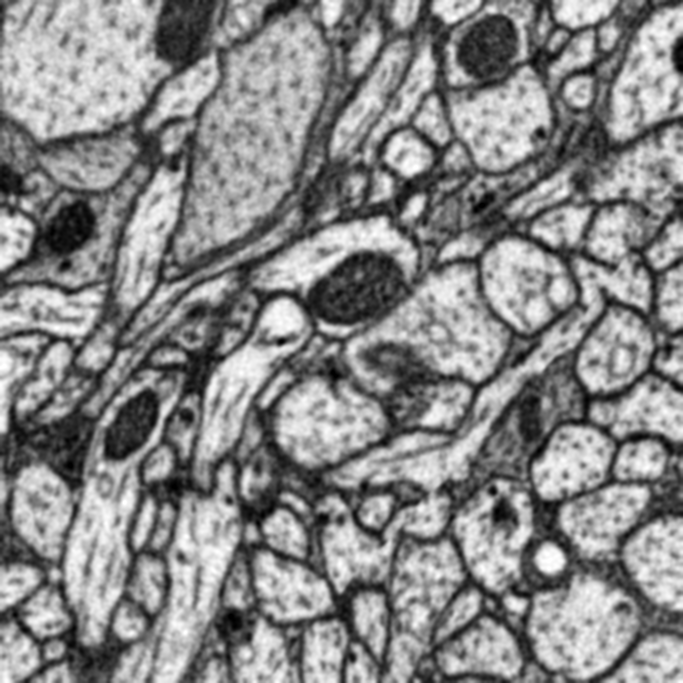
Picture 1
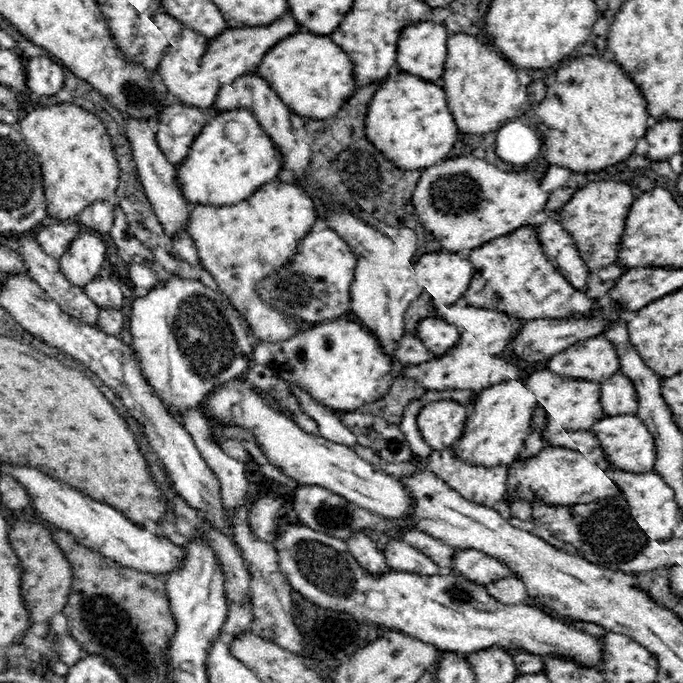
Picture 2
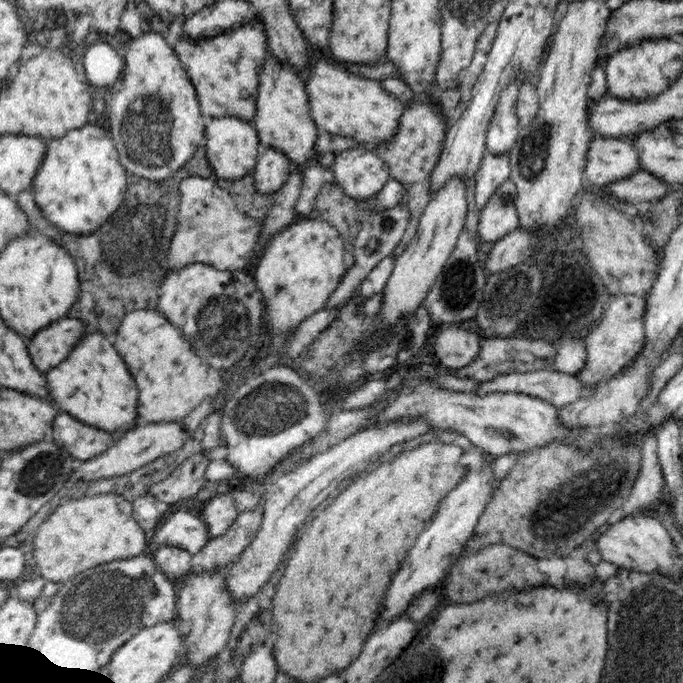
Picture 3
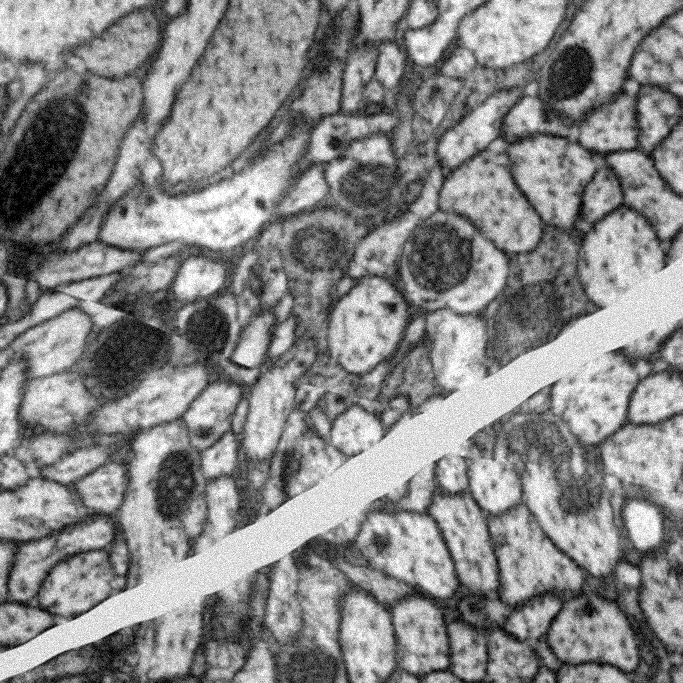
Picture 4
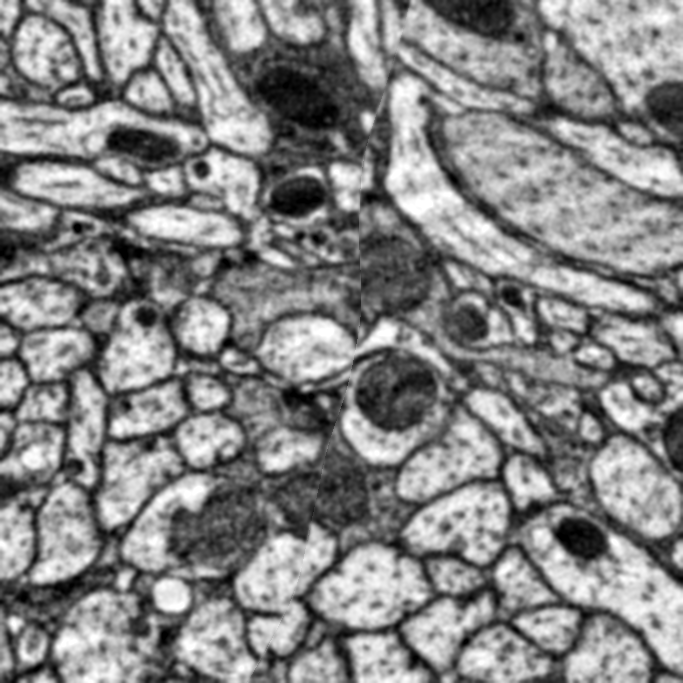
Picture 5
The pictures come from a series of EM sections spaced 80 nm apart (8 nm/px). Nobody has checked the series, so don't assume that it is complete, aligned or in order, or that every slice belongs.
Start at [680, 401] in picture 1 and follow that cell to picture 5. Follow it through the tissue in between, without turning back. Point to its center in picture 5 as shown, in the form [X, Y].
[321, 675]

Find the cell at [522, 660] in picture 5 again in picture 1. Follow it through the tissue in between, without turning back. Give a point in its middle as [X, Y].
[682, 294]

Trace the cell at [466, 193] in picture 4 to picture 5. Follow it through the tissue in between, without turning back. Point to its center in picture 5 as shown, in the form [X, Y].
[467, 452]

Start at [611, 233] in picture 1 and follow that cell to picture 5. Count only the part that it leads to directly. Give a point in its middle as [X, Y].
[519, 587]

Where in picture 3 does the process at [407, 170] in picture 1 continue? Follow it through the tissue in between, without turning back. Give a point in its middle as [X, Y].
[186, 531]

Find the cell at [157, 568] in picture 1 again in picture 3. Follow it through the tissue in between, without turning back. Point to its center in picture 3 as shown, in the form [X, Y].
[503, 127]

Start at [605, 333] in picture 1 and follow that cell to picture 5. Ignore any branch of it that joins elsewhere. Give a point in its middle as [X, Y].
[375, 586]

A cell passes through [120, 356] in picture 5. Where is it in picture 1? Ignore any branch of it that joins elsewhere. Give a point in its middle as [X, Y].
[286, 593]

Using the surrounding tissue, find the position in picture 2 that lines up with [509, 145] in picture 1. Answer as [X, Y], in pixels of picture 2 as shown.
[92, 163]

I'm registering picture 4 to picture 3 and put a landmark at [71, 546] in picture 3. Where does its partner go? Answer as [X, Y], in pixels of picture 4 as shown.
[523, 5]

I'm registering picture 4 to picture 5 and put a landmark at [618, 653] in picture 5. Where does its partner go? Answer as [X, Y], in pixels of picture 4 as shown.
[682, 43]

